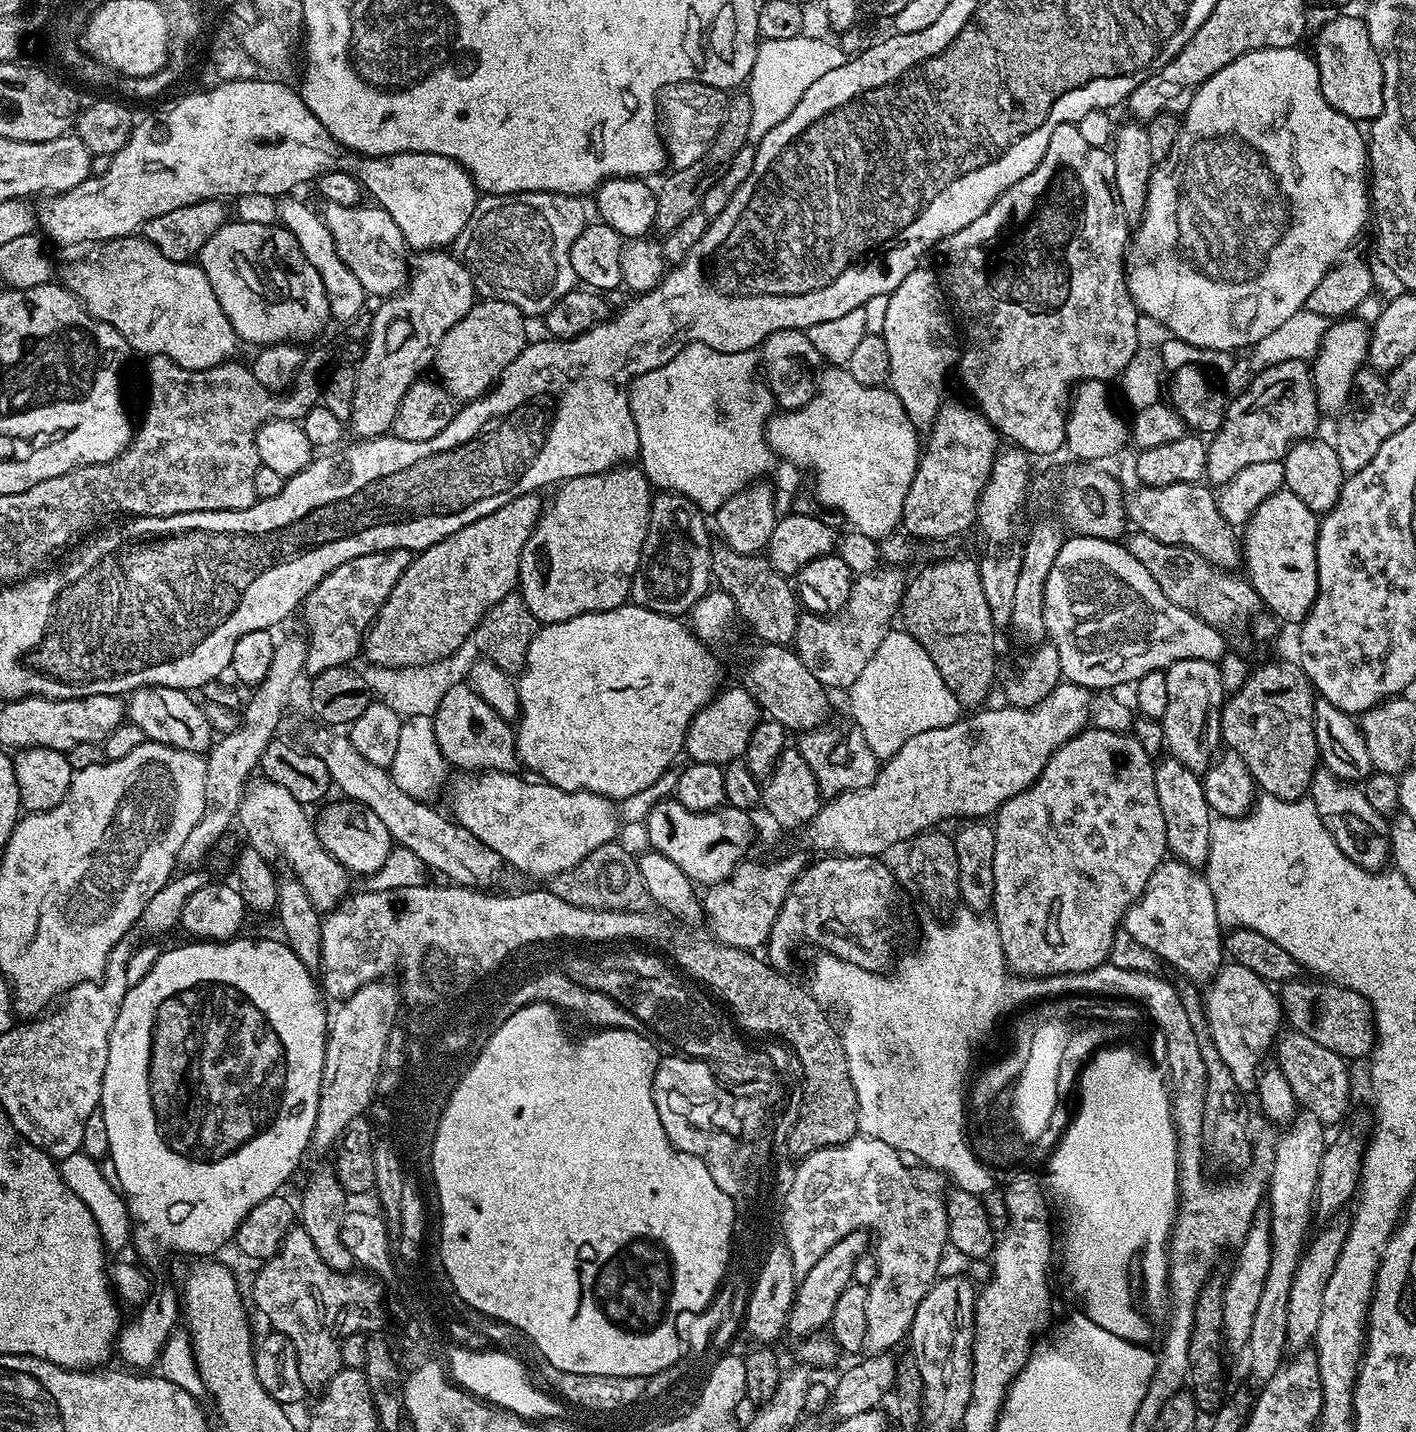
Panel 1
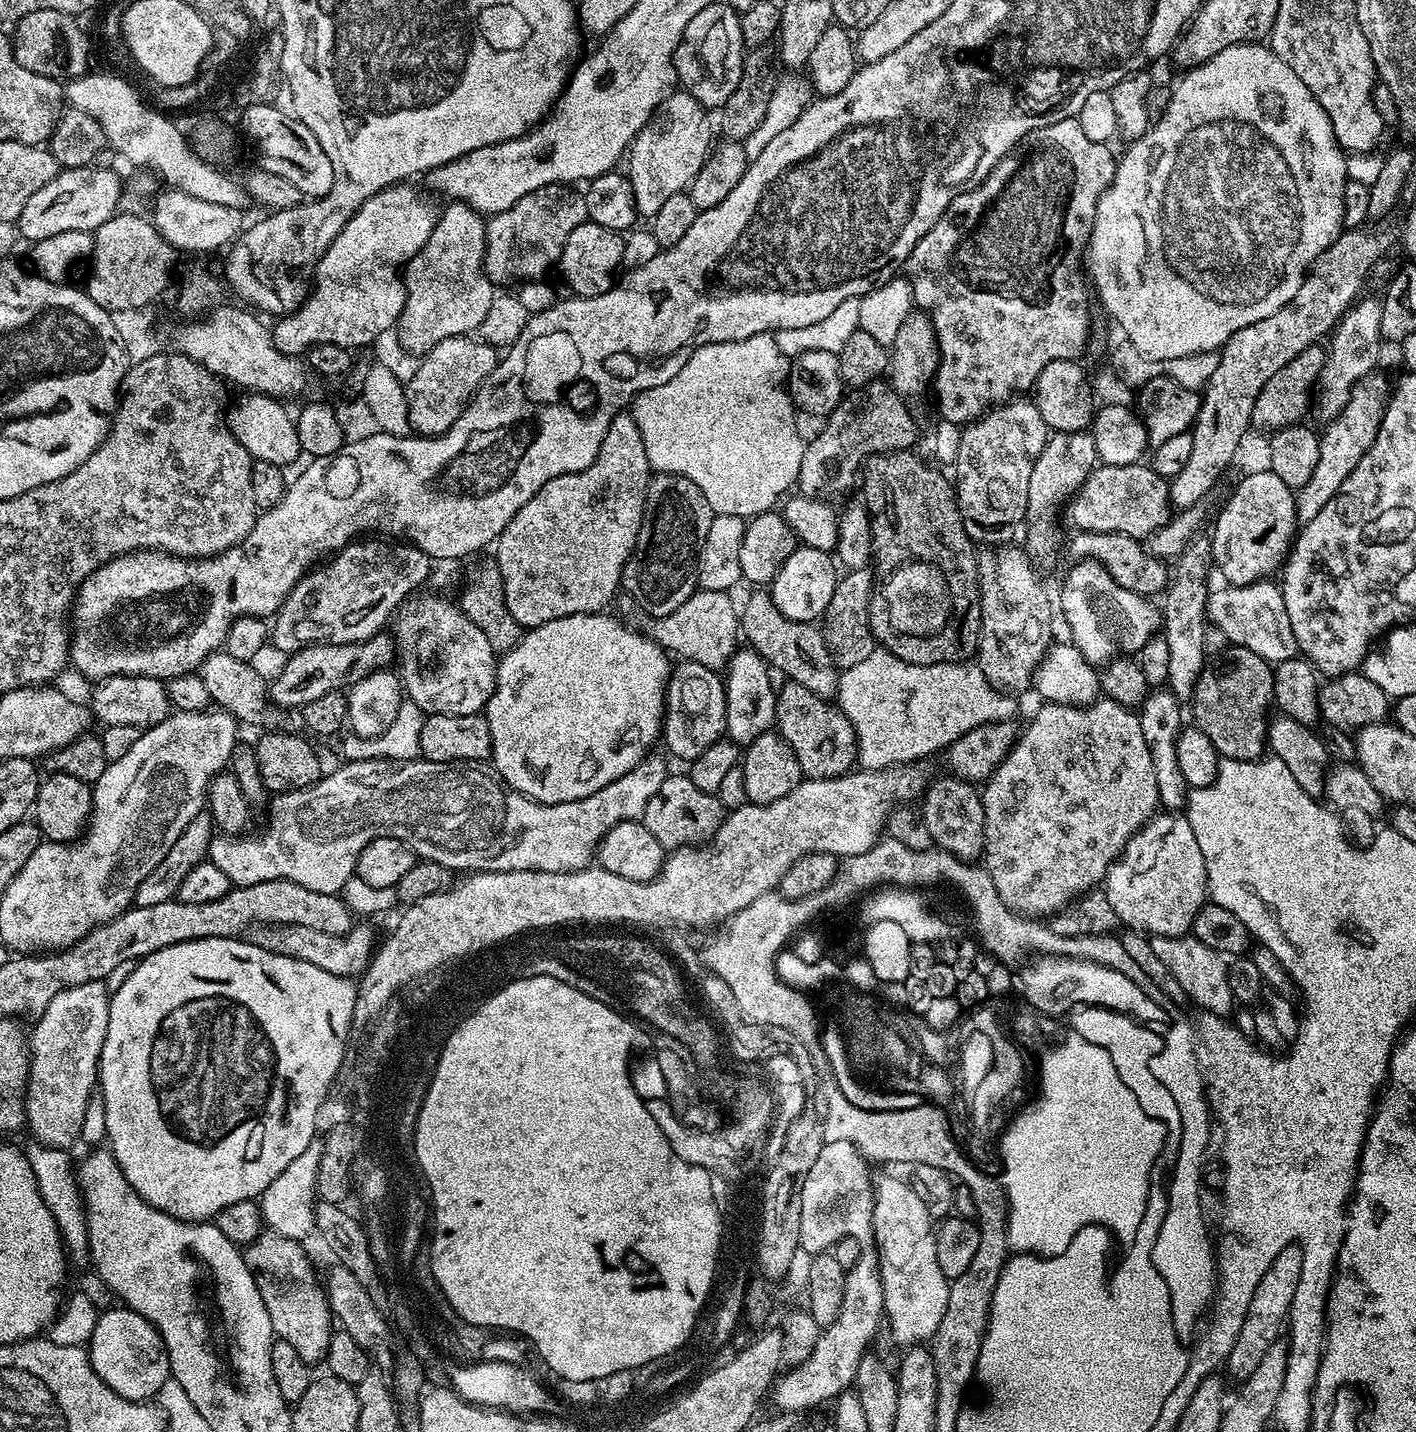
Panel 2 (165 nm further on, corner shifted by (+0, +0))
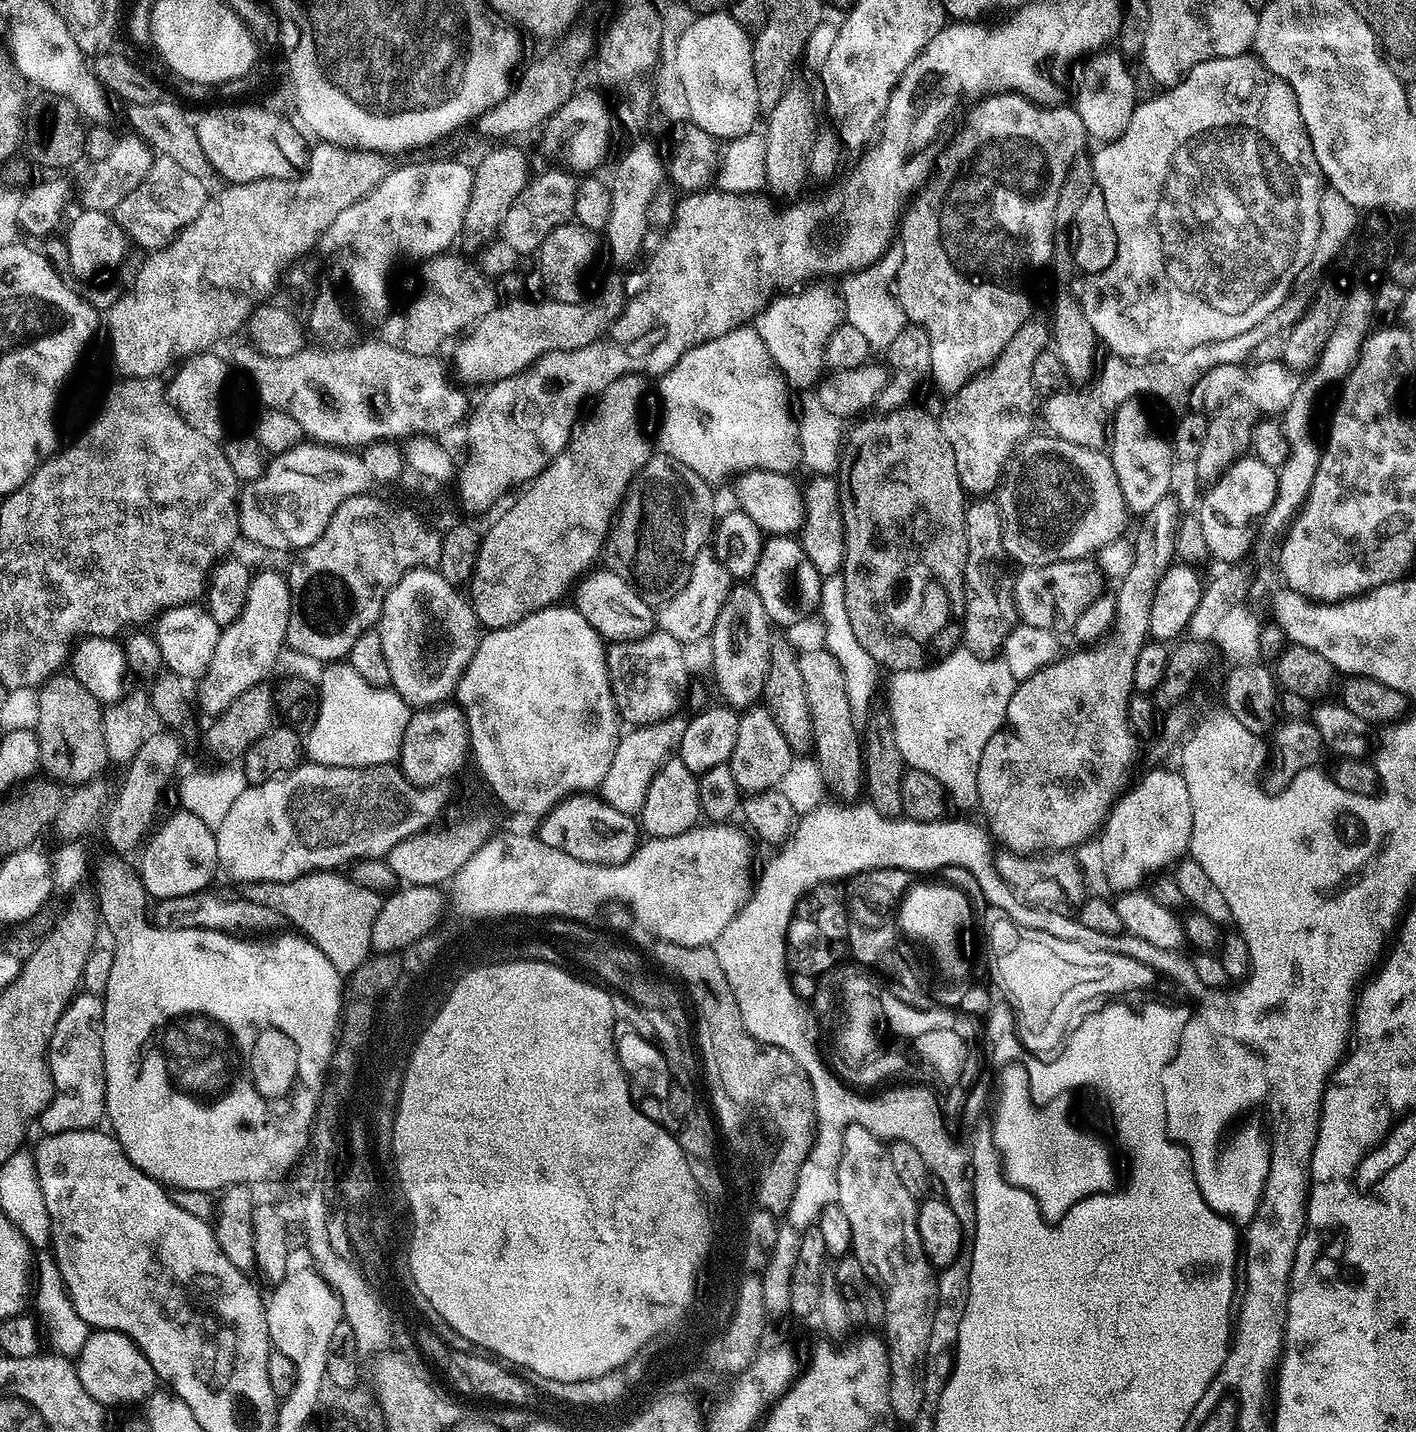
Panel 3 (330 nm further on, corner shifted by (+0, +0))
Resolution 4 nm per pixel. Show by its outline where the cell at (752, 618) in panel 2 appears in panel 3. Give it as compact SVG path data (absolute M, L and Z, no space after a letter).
M824 648L801 655L798 663L812 715L812 746L814 757L820 763L819 775L829 785L841 784L844 788L852 788L861 781L864 758L861 735L850 723L850 701L846 696L842 666Z

